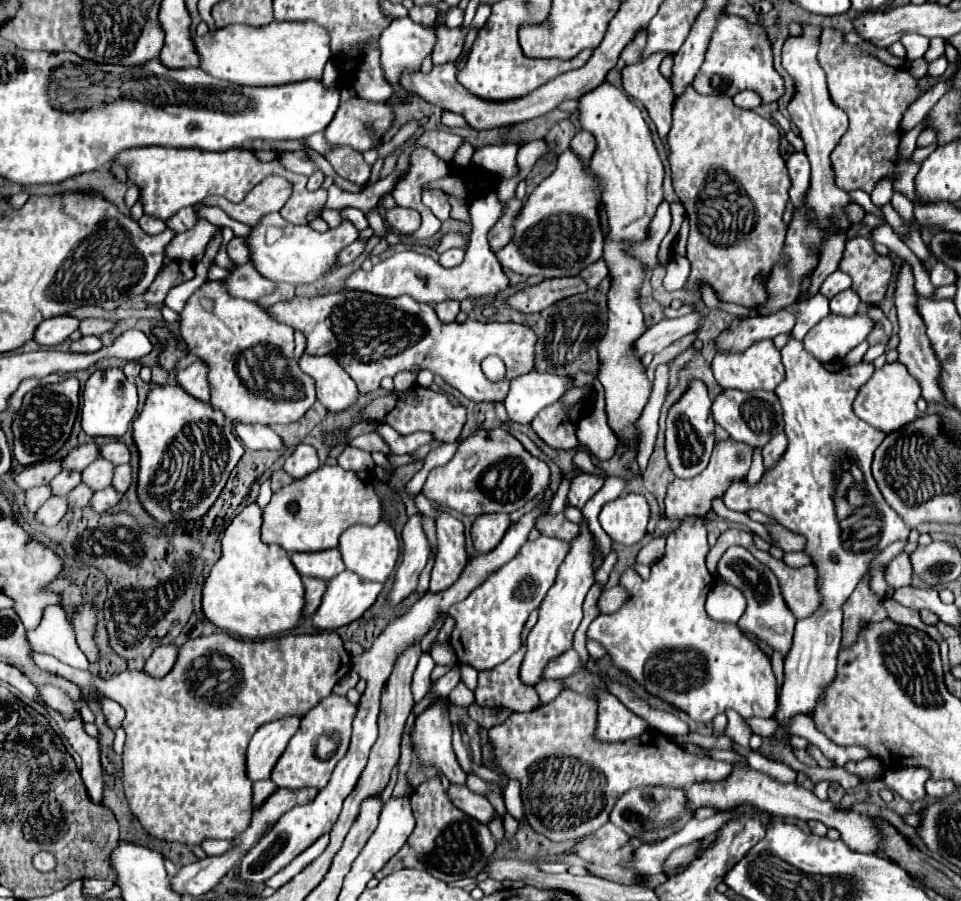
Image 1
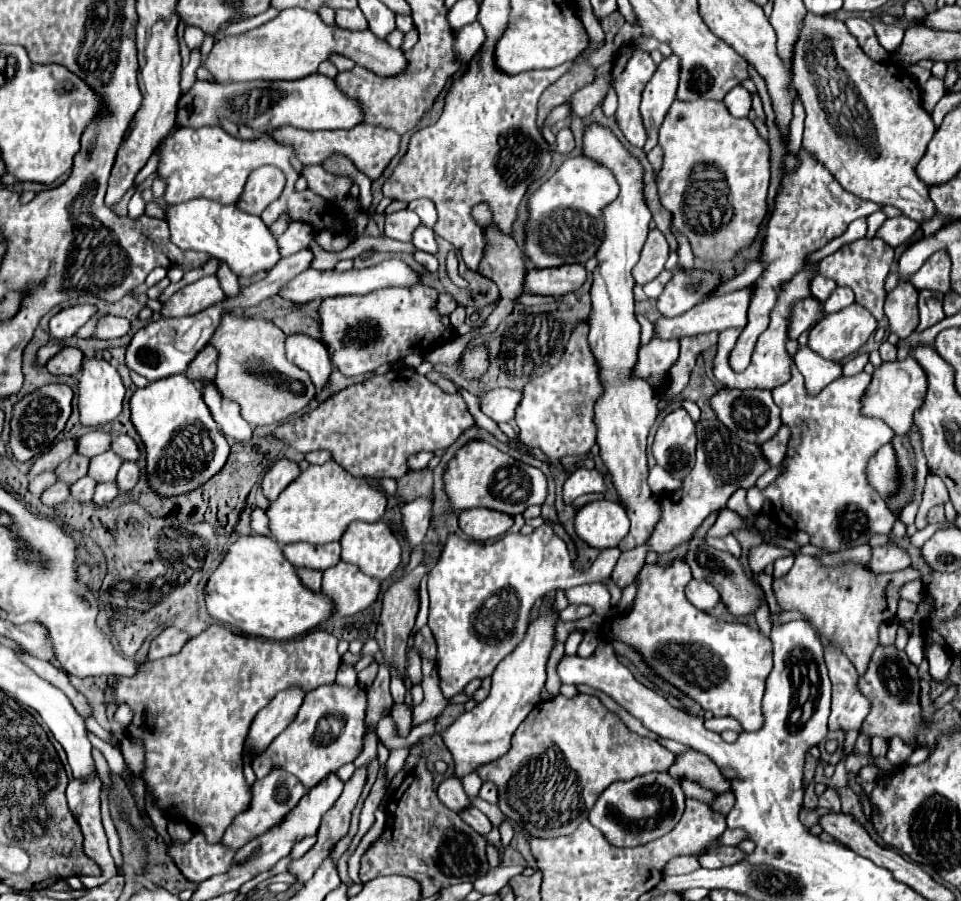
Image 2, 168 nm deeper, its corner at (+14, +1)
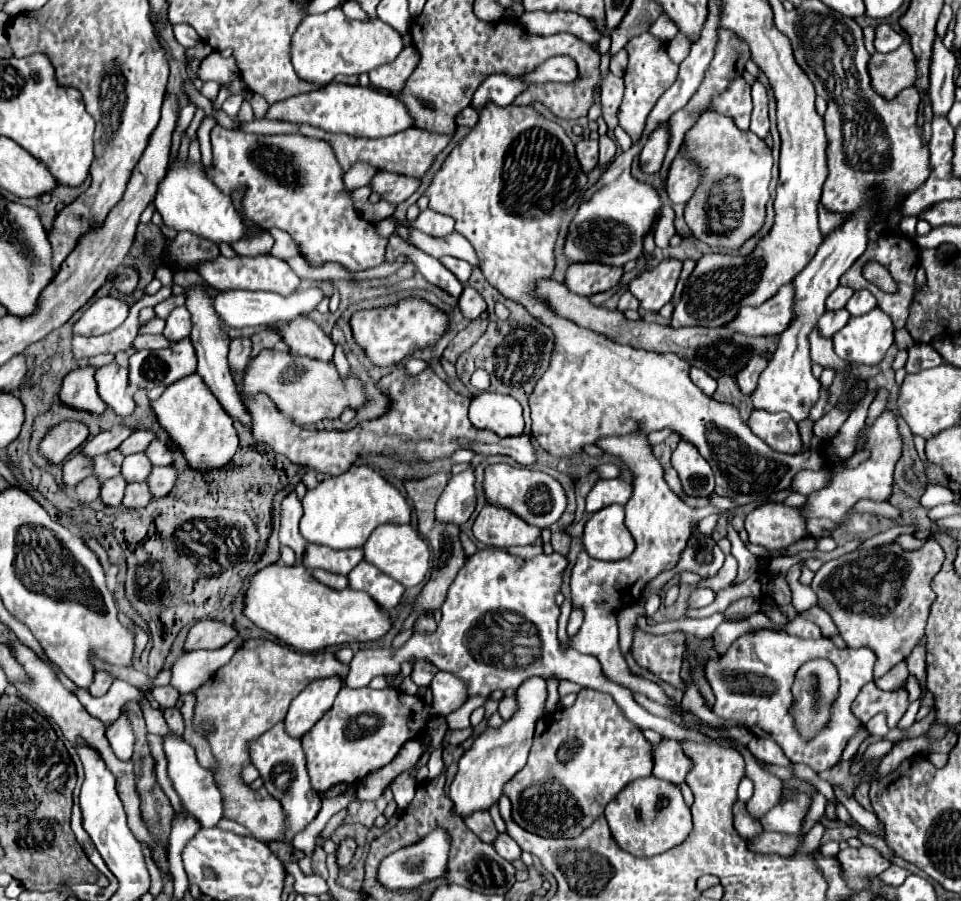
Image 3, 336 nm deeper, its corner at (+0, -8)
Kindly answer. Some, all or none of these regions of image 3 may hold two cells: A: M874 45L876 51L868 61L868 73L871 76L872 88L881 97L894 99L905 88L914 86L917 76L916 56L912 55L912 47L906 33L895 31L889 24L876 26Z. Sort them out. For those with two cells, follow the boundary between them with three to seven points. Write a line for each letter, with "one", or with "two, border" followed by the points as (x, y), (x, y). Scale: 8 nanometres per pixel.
A: two, border (906, 38), (894, 50), (887, 52), (876, 51)

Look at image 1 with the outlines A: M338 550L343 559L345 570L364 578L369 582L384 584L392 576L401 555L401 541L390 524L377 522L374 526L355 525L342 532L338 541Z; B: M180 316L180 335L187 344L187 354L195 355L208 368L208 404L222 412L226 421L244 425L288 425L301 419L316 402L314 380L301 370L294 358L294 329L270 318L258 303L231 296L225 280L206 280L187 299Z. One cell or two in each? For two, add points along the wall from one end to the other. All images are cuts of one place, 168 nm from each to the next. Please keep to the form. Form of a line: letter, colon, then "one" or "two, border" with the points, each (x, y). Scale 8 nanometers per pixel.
A: one
B: one

